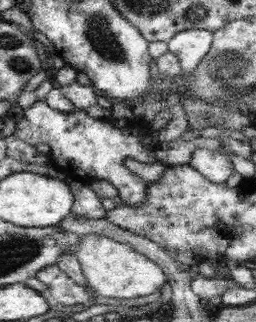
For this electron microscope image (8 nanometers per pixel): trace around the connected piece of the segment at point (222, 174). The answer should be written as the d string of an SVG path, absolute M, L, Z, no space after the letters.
M198 149L190 164L215 184L225 184L235 174L233 160L225 150L221 152L219 149Z

